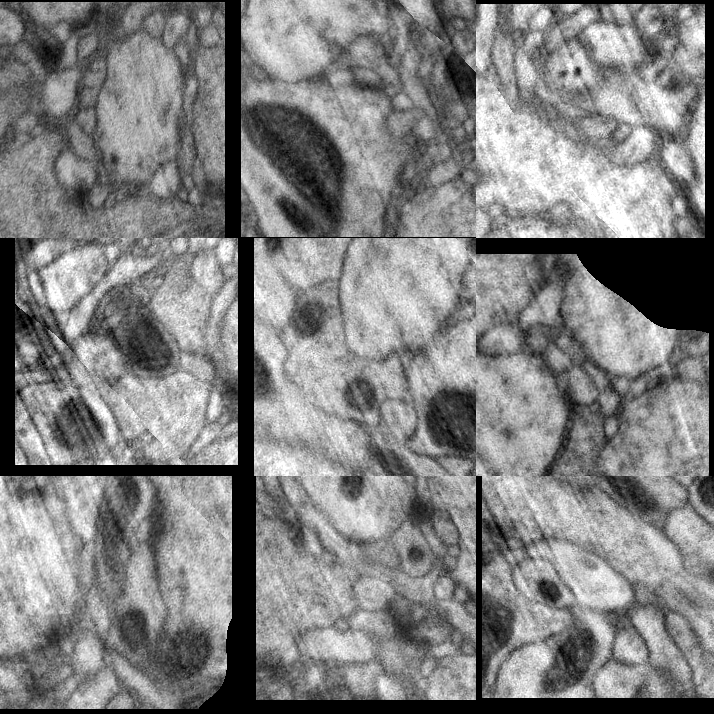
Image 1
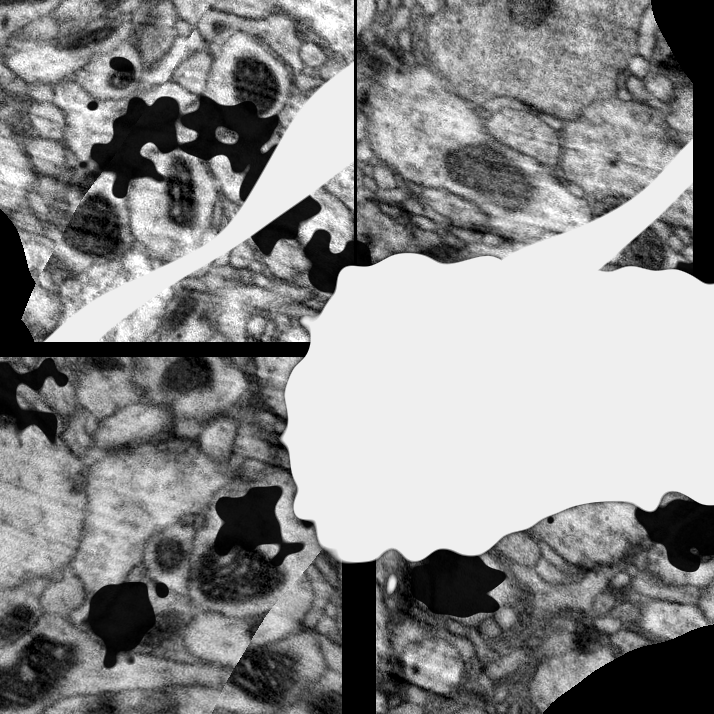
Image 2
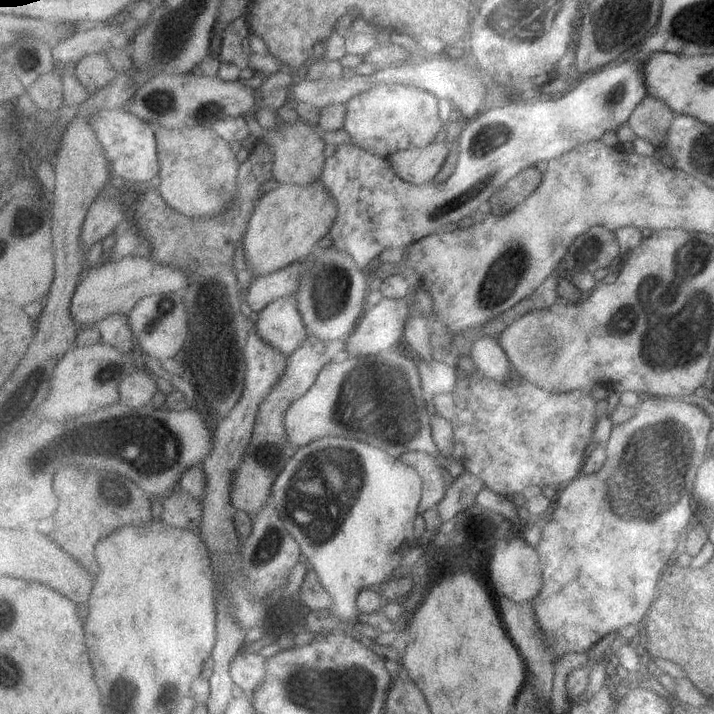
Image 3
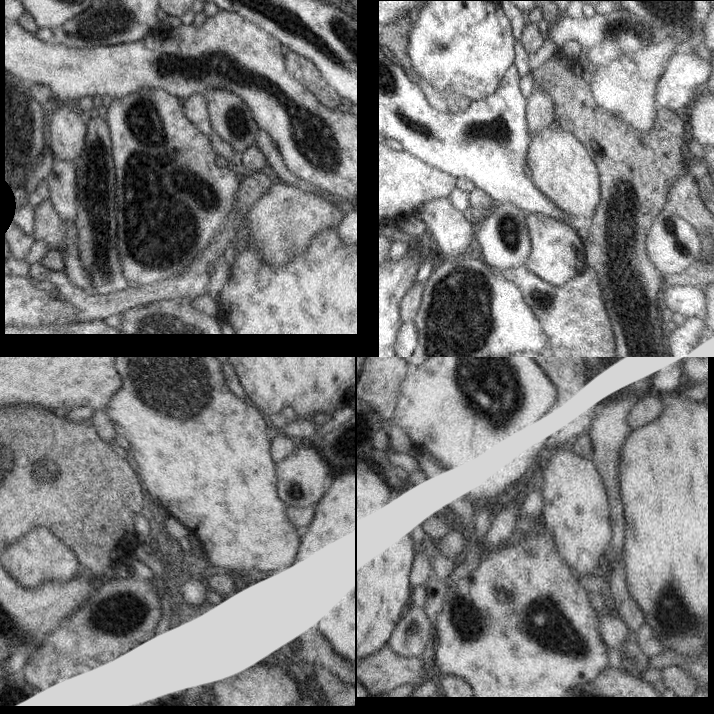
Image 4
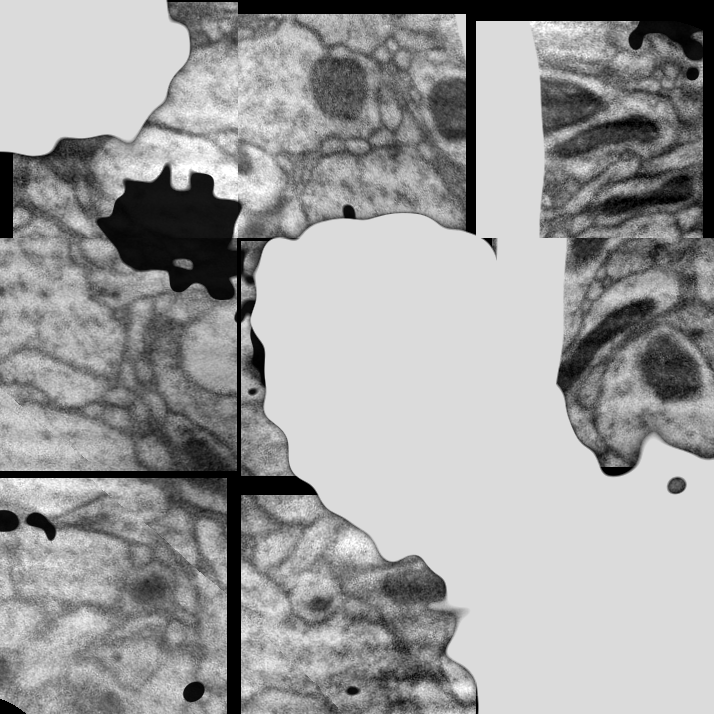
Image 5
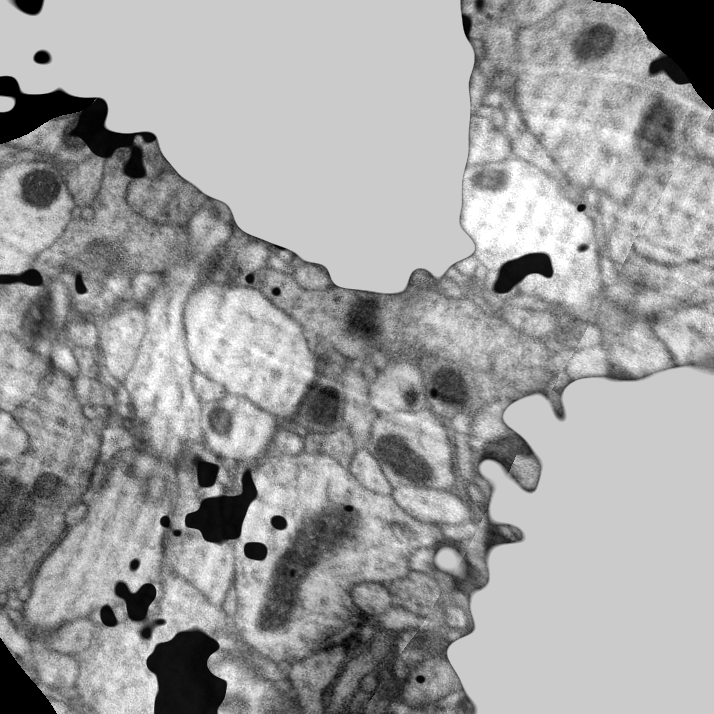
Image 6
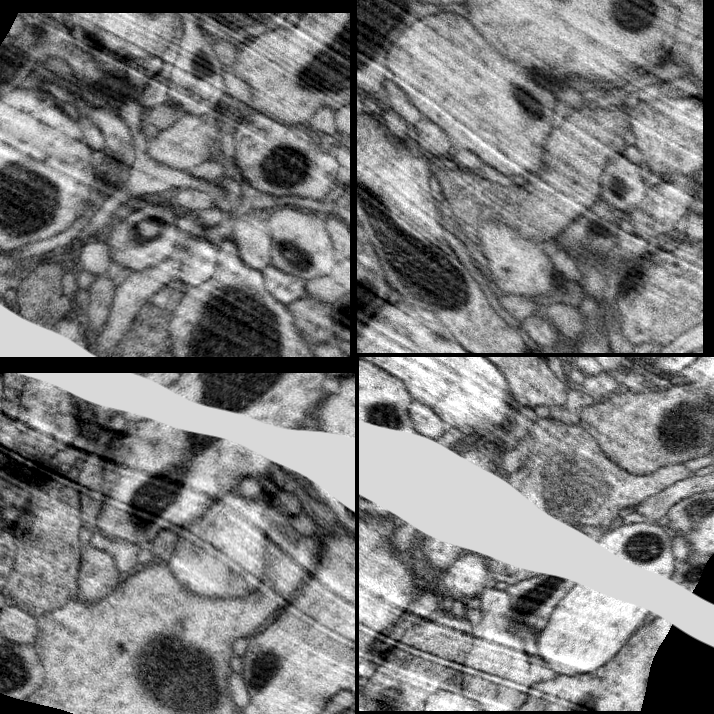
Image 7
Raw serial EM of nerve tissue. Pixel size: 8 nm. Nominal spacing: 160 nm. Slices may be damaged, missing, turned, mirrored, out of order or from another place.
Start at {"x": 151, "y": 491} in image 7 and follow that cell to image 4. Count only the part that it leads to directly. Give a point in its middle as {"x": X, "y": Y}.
{"x": 320, "y": 323}

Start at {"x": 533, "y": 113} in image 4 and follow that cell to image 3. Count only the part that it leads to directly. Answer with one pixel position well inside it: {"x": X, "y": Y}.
{"x": 300, "y": 158}

